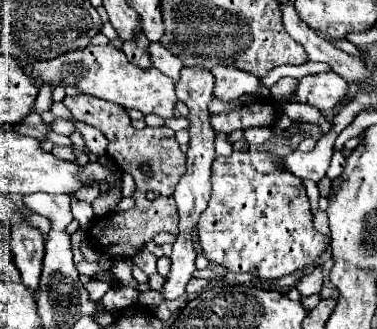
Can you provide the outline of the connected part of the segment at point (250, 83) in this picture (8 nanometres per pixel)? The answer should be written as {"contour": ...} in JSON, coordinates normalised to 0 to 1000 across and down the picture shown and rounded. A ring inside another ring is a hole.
{"contour":[[[581,198],[560,210],[560,222],[570,228],[570,295],[581,295],[586,307],[618,307],[639,289],[714,289],[692,240],[671,234],[655,216],[634,216],[618,198]]]}

